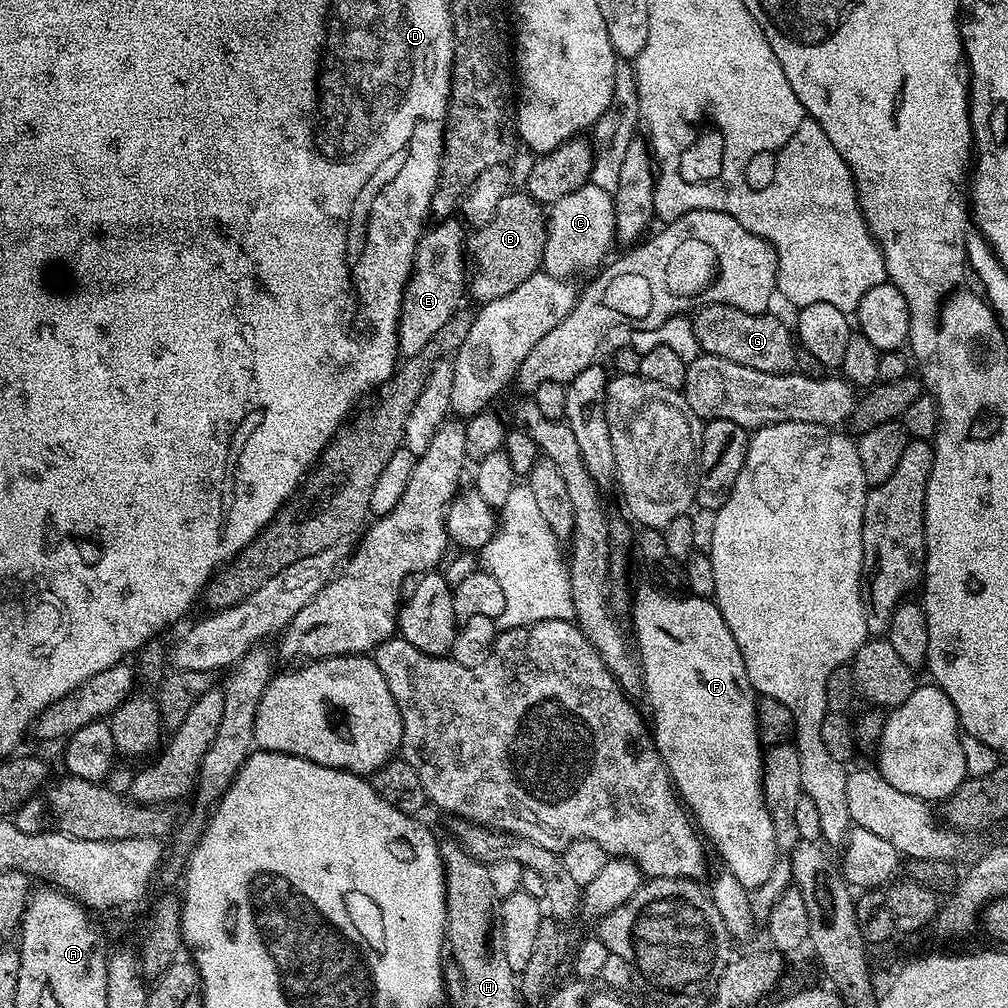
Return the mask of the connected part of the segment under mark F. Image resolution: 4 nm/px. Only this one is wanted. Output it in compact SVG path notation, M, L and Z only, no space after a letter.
M644 584L637 592L630 596L632 604L632 628L636 631L634 648L638 653L638 663L644 672L644 696L652 707L652 720L650 716L650 731L654 737L656 749L660 752L662 762L666 766L672 786L678 793L679 799L687 808L693 821L698 825L699 831L706 837L707 843L716 847L718 855L724 859L723 867L746 889L762 886L766 878L770 878L770 870L774 870L774 862L778 859L776 839L774 838L774 822L770 822L770 810L766 810L764 801L764 752L760 743L760 732L756 729L756 702L758 693L752 687L750 674L746 674L746 662L742 662L742 650L738 650L738 642L734 642L734 634L730 634L730 626L726 626L726 618L718 610L715 599L703 596L683 594L684 596L671 596L660 588L651 588Z

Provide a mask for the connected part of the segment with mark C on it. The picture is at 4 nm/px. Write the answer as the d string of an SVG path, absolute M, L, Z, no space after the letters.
M591 182L574 190L574 194L566 194L566 198L558 198L558 202L550 206L546 219L548 237L542 268L560 280L576 278L572 276L579 272L591 273L599 269L602 264L600 259L607 254L608 247L616 240L613 193L599 189Z

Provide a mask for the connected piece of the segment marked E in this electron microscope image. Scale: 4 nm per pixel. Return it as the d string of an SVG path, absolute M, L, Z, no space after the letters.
M456 218L433 225L420 237L412 259L412 272L404 286L404 301L398 322L398 346L400 356L404 358L417 354L426 346L426 342L449 321L456 308L461 307L462 298L466 296L465 225Z

